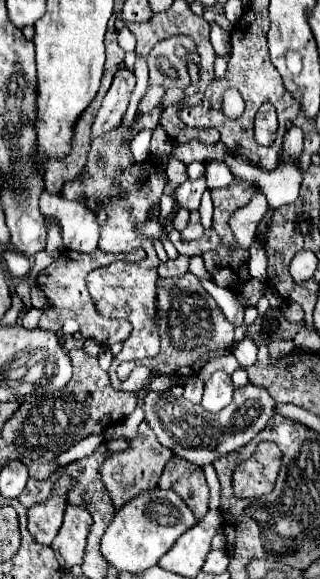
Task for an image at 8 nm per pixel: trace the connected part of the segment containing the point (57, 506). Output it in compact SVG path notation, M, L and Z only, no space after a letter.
M61 477L57 483L57 491L49 501L35 505L29 509L29 533L41 545L51 545L55 539L65 511L65 489L73 485L73 479Z

